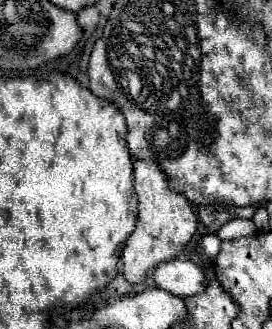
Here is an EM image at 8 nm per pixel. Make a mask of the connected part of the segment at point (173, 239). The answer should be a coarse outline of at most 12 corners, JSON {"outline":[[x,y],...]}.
{"outline":[[135,161],[137,227],[121,253],[127,283],[183,253],[197,231],[165,173]]}

